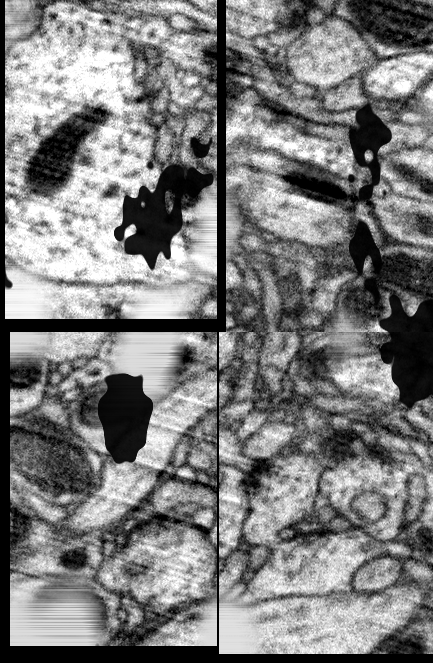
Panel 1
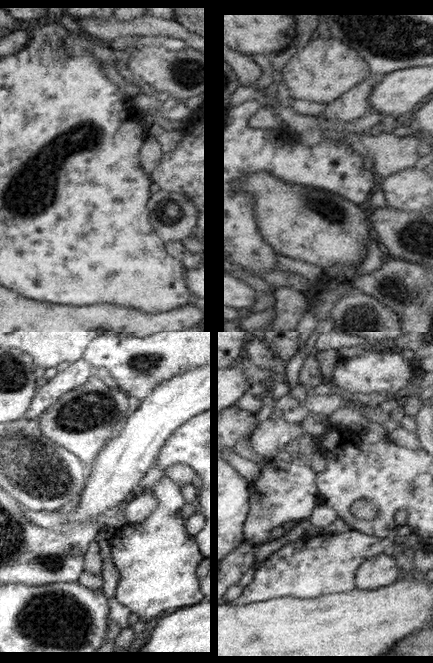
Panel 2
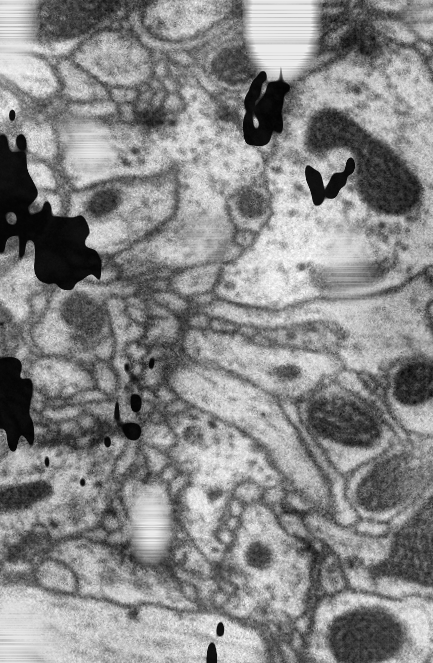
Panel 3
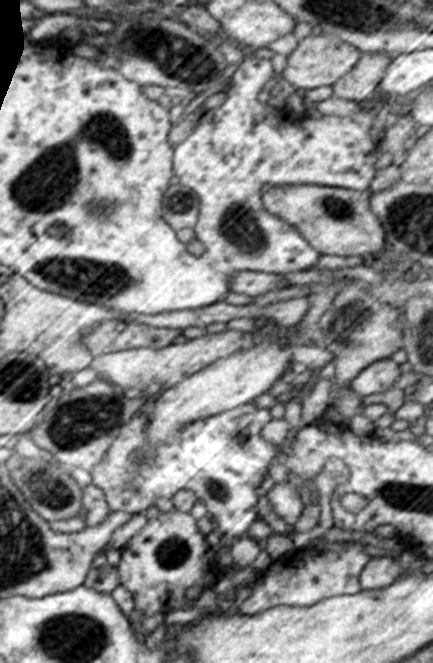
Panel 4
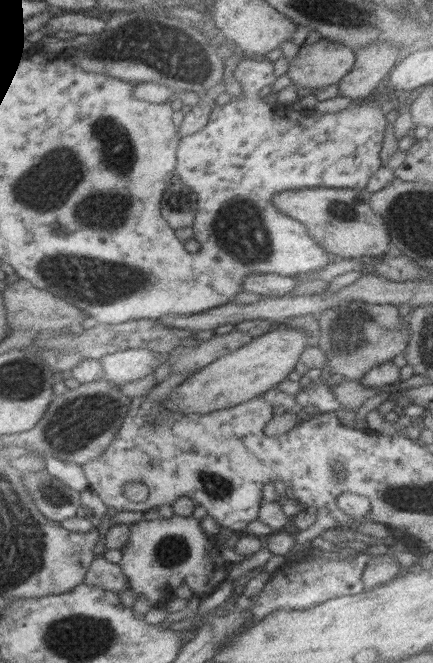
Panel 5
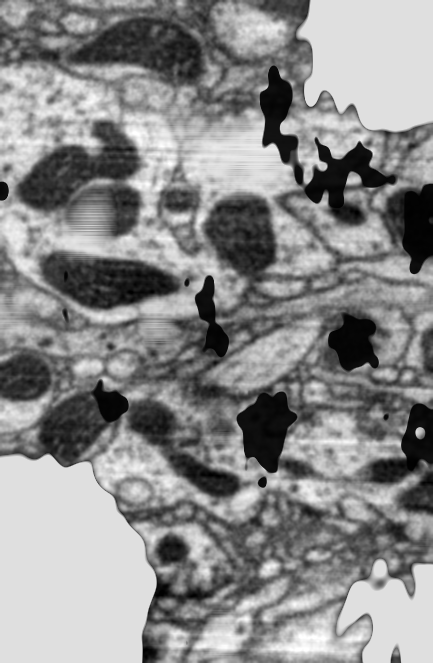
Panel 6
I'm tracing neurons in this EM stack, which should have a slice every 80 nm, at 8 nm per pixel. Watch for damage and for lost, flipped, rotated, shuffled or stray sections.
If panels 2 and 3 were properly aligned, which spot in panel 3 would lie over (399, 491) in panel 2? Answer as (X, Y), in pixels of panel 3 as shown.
(34, 499)

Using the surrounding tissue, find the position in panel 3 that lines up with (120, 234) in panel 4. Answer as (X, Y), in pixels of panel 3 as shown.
(312, 234)

